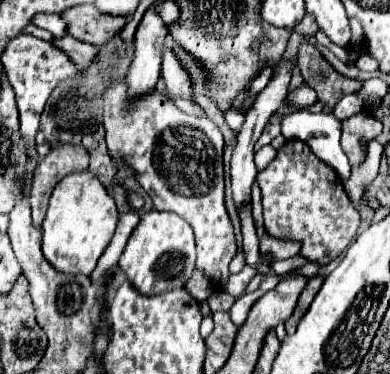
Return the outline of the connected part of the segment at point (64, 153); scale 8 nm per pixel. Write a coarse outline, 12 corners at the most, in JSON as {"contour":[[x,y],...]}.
{"contour":[[56,146],[34,170],[32,224],[64,176],[88,170],[82,146]]}

